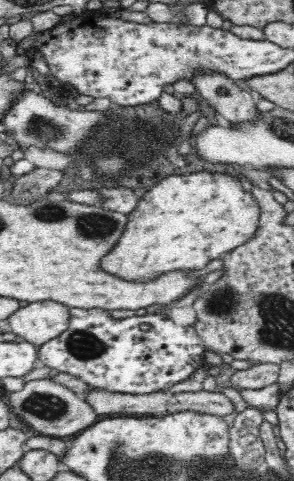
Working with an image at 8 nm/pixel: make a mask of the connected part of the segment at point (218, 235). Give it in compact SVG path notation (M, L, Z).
M196 171L190 174L183 175L170 175L157 182L150 190L139 193L139 202L137 208L128 215L128 222L126 223L126 230L122 234L122 238L118 240L116 248L113 248L108 256L104 257L101 262L102 268L110 274L116 274L120 278L126 278L126 280L148 280L160 272L170 272L170 270L200 270L202 266L206 266L210 260L216 260L230 252L239 246L242 246L245 242L248 242L254 237L255 232L259 228L259 216L262 210L258 205L258 200L253 197L244 187L241 179L231 174L208 172L208 171Z

